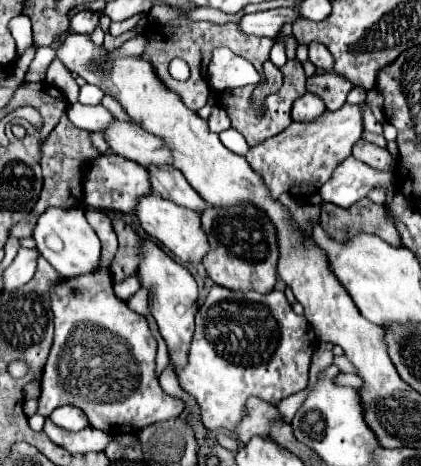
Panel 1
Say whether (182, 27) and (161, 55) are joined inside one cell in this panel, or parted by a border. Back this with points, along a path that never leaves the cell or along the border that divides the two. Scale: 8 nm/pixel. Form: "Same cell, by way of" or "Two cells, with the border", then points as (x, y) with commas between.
Same cell, by way of (174, 41)

